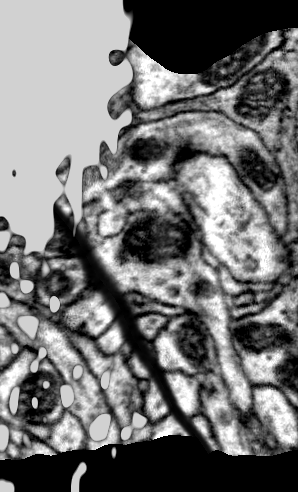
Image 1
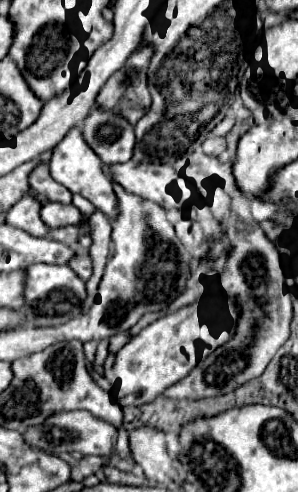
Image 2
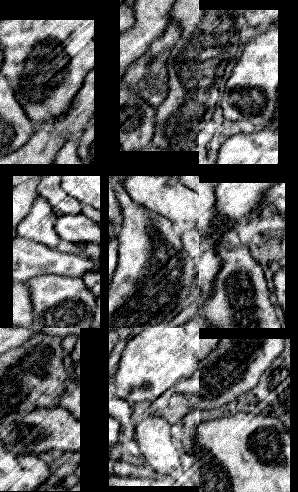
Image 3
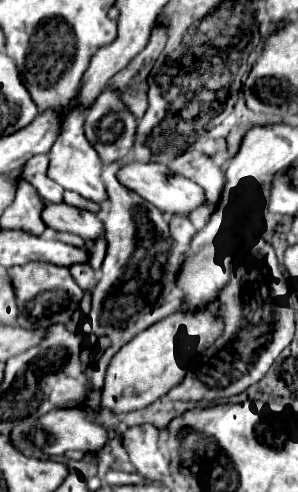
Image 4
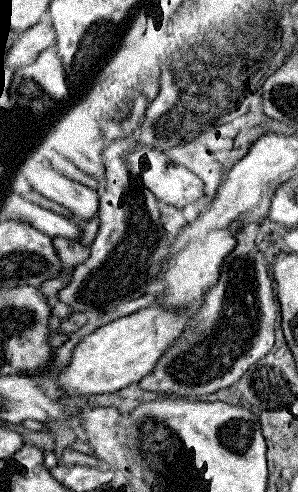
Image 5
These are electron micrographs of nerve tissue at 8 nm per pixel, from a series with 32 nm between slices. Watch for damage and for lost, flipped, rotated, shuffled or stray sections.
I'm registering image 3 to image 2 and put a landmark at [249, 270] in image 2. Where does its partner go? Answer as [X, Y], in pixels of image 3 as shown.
[235, 289]

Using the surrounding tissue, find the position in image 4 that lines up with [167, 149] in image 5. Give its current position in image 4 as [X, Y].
[164, 161]

